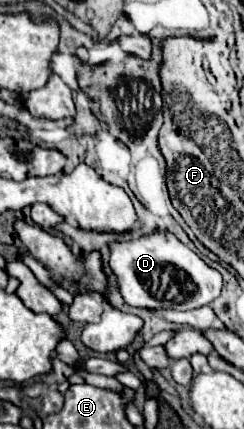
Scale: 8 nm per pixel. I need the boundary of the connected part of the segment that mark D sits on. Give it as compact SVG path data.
M149 234L149 236L141 236L137 240L129 240L129 242L113 242L111 244L111 258L109 258L109 266L113 270L115 276L119 276L119 286L121 286L121 294L125 298L127 304L137 306L137 308L147 308L147 310L167 310L167 308L175 308L175 310L193 310L193 308L201 308L211 304L223 286L221 274L207 266L191 248L187 248L185 244L181 244L173 234Z

